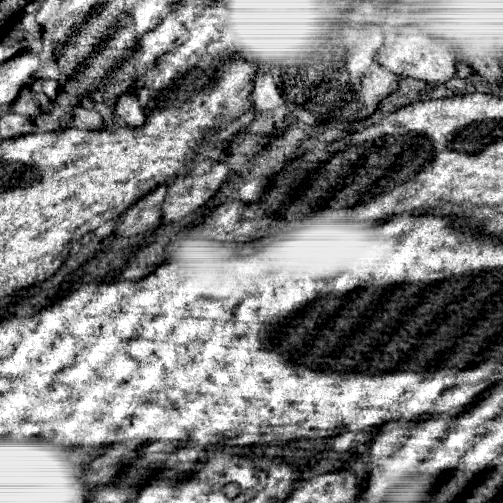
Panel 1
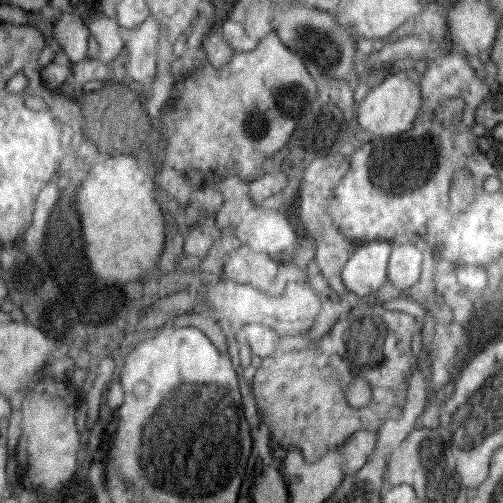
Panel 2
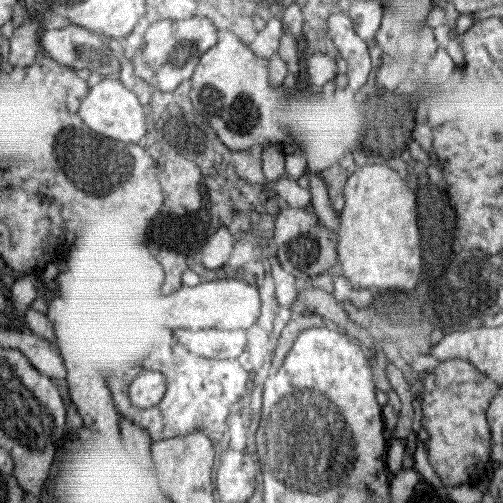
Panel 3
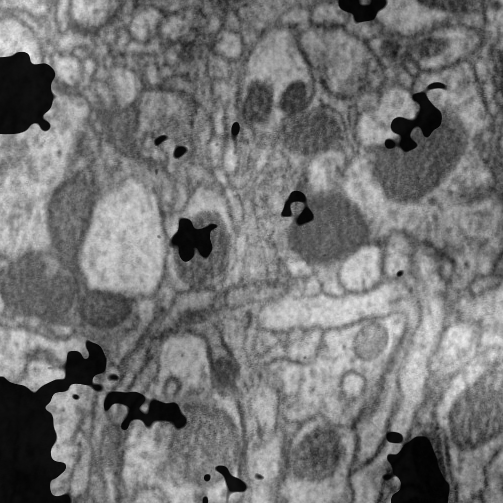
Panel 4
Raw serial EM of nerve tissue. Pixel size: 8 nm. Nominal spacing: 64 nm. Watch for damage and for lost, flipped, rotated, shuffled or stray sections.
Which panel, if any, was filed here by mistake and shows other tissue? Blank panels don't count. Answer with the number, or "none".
1

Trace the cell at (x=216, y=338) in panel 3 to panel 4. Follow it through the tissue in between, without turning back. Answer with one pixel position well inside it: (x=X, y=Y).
(x=297, y=351)

